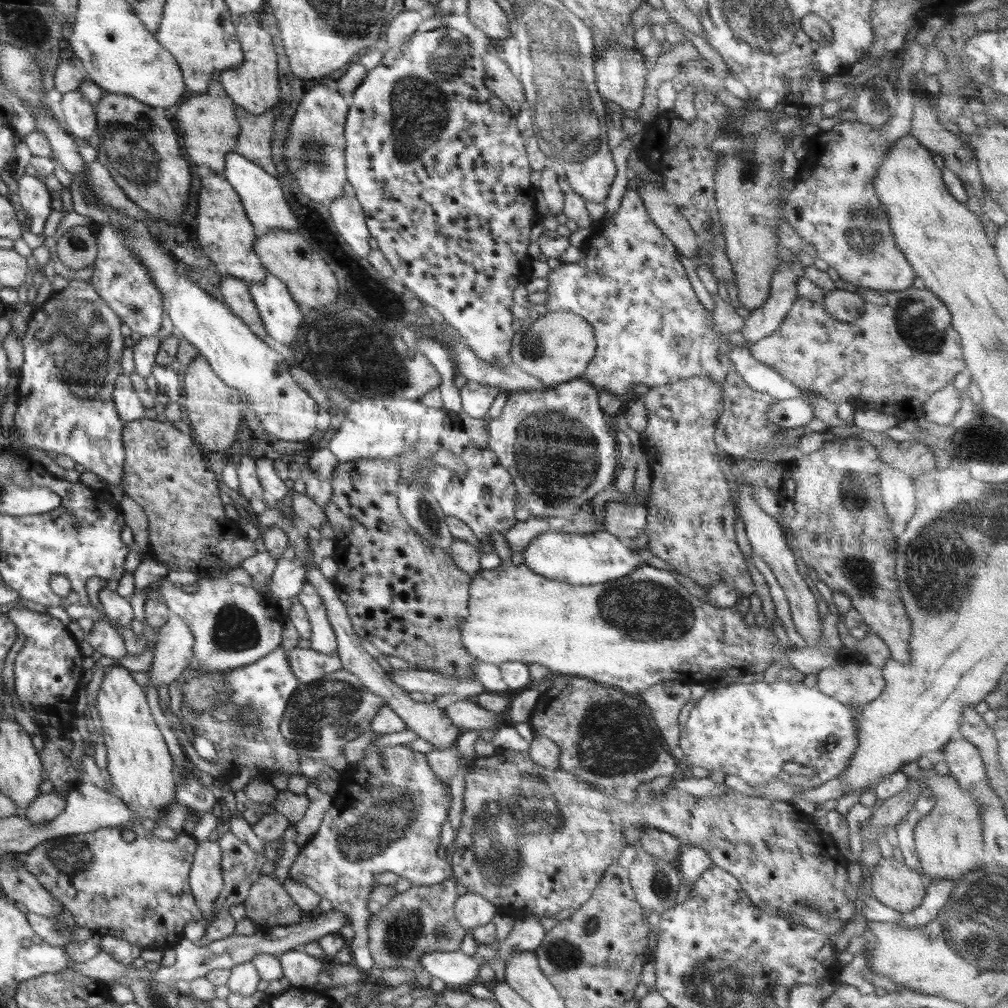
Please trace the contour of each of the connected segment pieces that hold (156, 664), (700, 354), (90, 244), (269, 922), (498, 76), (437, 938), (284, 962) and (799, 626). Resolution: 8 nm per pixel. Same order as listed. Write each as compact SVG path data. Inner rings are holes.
M171 616L159 629L156 636L155 652L150 671L148 671L149 687L154 687L157 692L161 686L170 686L178 680L178 676L186 670L186 666L193 660L192 646L194 645L194 636L188 630L188 624L180 616Z
M633 189L625 191L616 214L604 226L593 229L592 234L588 234L581 245L581 249L586 251L586 258L571 264L563 263L548 274L548 288L545 291L548 294L548 304L545 306L548 311L570 311L579 314L592 325L597 347L594 358L583 373L584 378L598 391L628 396L632 393L632 386L638 382L648 387L656 387L693 376L711 378L717 381L723 390L727 369L718 361L718 348L727 343L730 348L727 356L733 362L736 372L752 390L771 394L776 400L808 397L813 402L815 417L828 424L829 428L856 427L854 422L841 422L836 404L825 396L798 388L793 382L786 380L779 371L756 360L747 346L734 345L727 339L727 335L715 331L712 313L704 309L696 297L696 292L680 263L677 248L654 225L640 195Z
M74 226L64 232L62 236L56 236L57 254L64 266L72 270L80 270L93 266L97 257L97 238L92 230L84 226Z
M260 875L250 887L248 897L243 905L247 918L257 924L257 930L268 930L275 926L293 925L303 922L303 913L296 902L289 896L286 889L272 876Z
M487 53L484 55L484 62L486 62L486 80L484 80L486 88L490 88L496 96L502 98L502 102L506 102L506 108L517 116L518 112L526 107L522 83L498 54Z
M410 887L405 892L397 893L386 909L370 917L368 946L378 968L405 968L414 971L414 968L420 966L421 956L426 953L460 950L466 929L455 917L454 906L459 895L455 888L450 890L452 892L444 896L430 894L426 898L420 898L412 896L414 889ZM439 926L445 928L445 933L439 933Z
M296 948L278 956L283 976L292 986L300 988L312 986L317 982L320 972L327 971L330 959L308 955L303 949Z
M739 484L738 489L738 506L740 509L740 516L744 519L745 530L747 538L753 548L753 552L760 556L772 570L774 578L785 592L790 610L793 624L798 635L804 639L807 646L815 647L822 644L822 628L827 619L822 620L820 613L818 613L818 605L816 604L816 597L806 585L802 575L798 573L795 556L785 542L785 534L778 524L777 519L772 518L766 514L753 498L754 485Z

